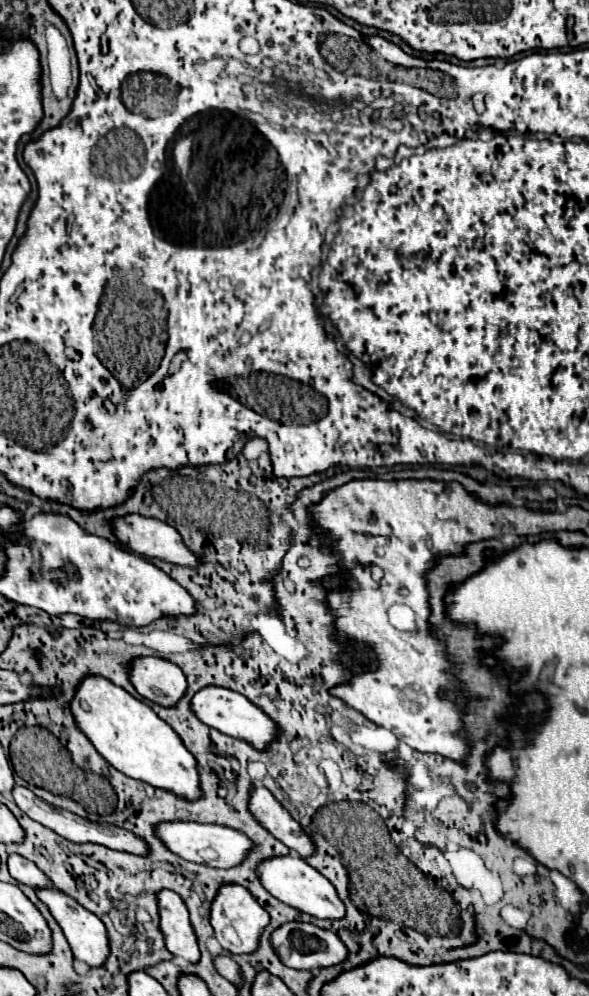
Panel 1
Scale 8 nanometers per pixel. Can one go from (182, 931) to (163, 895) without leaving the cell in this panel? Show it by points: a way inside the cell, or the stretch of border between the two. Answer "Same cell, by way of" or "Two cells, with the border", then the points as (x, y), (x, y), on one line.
Same cell, by way of (175, 914)

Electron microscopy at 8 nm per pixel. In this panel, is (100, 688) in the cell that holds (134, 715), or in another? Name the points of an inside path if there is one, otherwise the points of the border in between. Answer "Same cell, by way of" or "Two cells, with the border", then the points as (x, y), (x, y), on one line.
Same cell, by way of (115, 702)

